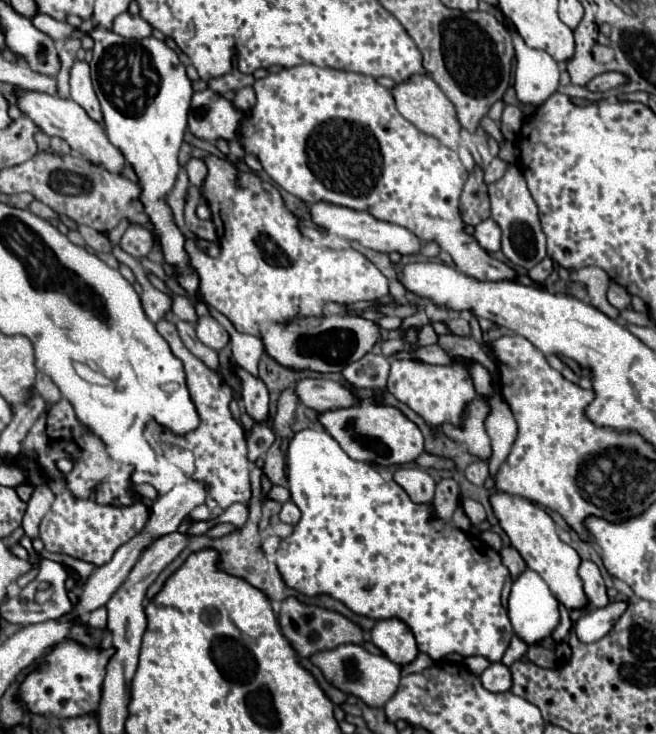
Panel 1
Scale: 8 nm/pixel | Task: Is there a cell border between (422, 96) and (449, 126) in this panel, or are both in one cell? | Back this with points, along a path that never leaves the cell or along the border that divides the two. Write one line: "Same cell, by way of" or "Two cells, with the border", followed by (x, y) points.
Same cell, by way of (437, 111)

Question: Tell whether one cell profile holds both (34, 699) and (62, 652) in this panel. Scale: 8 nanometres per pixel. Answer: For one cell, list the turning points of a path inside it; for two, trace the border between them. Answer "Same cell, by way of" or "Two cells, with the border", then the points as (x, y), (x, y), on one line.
Same cell, by way of (33, 683)

